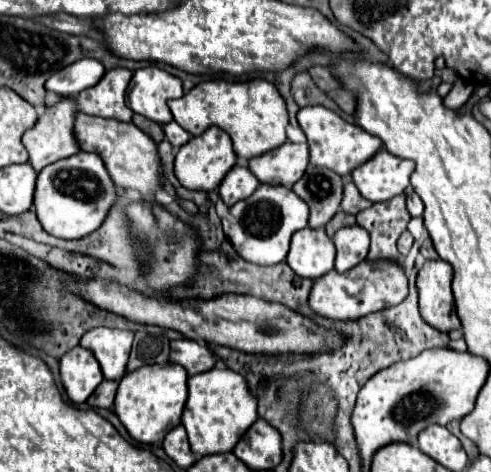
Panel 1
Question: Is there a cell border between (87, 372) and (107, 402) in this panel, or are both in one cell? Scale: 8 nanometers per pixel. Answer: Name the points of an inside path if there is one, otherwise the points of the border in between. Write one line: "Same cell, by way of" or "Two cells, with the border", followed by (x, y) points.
Two cells, with the border (86, 402), (89, 399), (89, 396), (93, 394), (93, 392), (99, 387), (99, 384), (104, 379)

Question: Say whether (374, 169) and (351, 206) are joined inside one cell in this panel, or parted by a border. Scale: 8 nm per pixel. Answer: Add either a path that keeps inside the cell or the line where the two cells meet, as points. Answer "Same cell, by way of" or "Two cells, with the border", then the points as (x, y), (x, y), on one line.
Two cells, with the border (350, 179), (355, 183), (355, 186), (359, 189), (361, 196), (363, 196), (363, 198), (366, 198), (368, 201), (371, 201), (372, 203)

